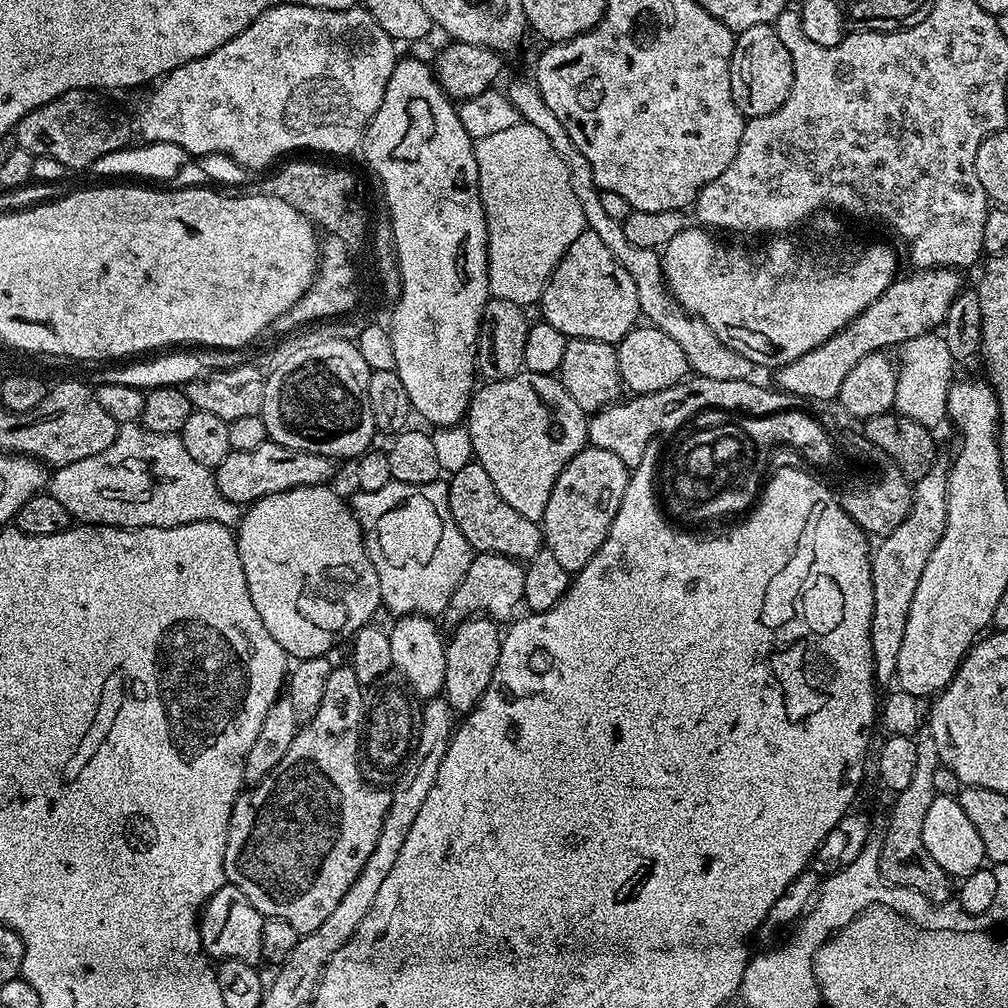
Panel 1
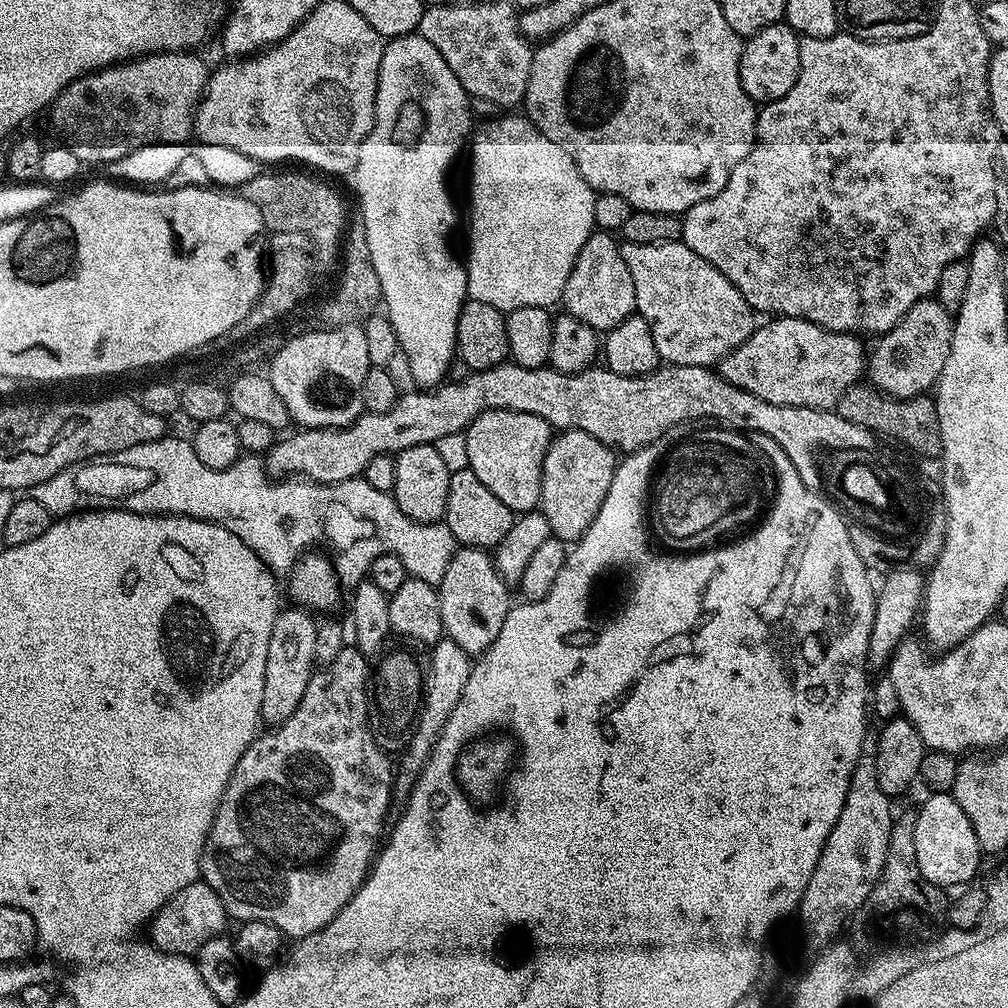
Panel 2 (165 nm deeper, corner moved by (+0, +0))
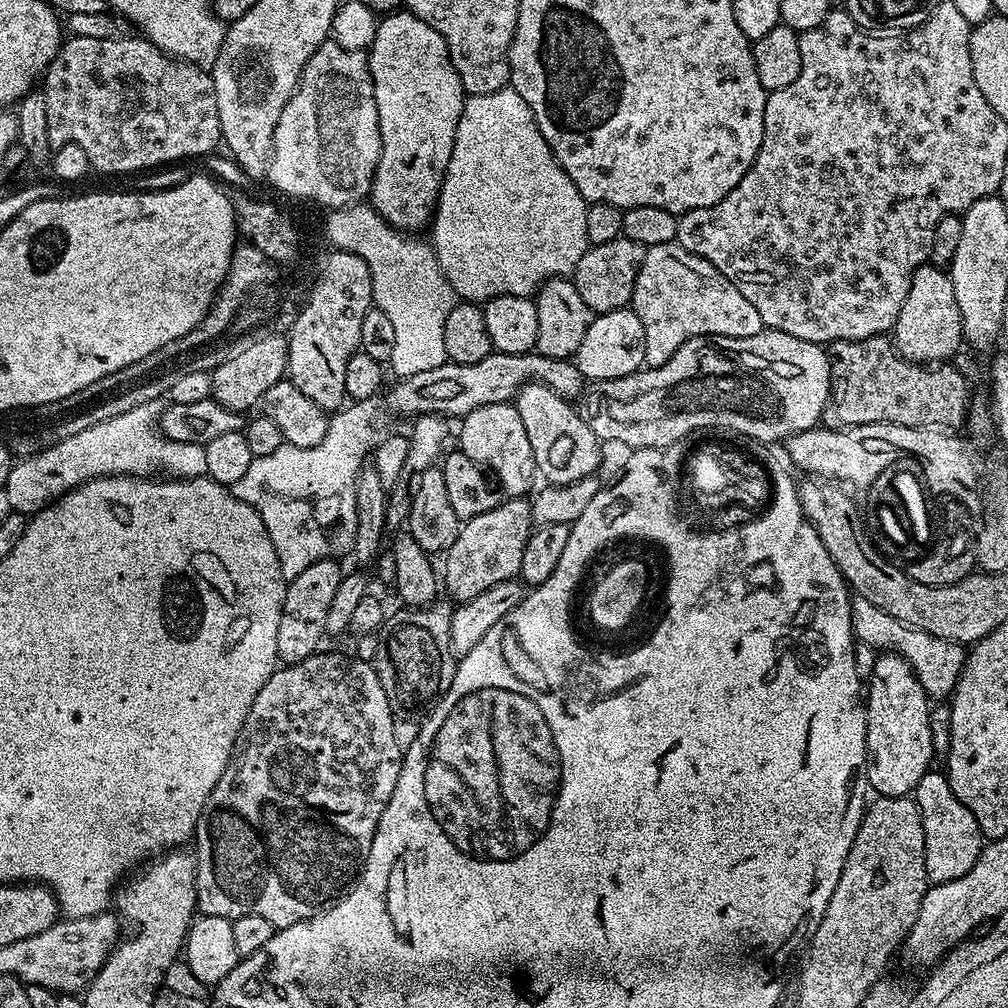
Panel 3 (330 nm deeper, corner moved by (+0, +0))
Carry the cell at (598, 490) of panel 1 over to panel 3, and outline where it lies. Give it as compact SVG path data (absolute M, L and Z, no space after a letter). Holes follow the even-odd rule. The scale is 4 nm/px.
M523 384L514 401L522 426L526 426L526 438L530 438L530 450L534 450L536 471L545 476L548 484L573 484L587 476L596 476L600 468L600 441L586 426L579 411L572 408L565 397L559 396L545 384Z

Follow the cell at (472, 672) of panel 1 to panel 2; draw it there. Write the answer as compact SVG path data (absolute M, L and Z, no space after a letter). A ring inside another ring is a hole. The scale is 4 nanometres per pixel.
M457 547L450 558L450 566L446 566L446 574L442 574L438 591L444 636L458 642L458 646L462 646L468 656L483 657L494 638L498 638L510 607L510 588L500 577L495 559L482 548Z

